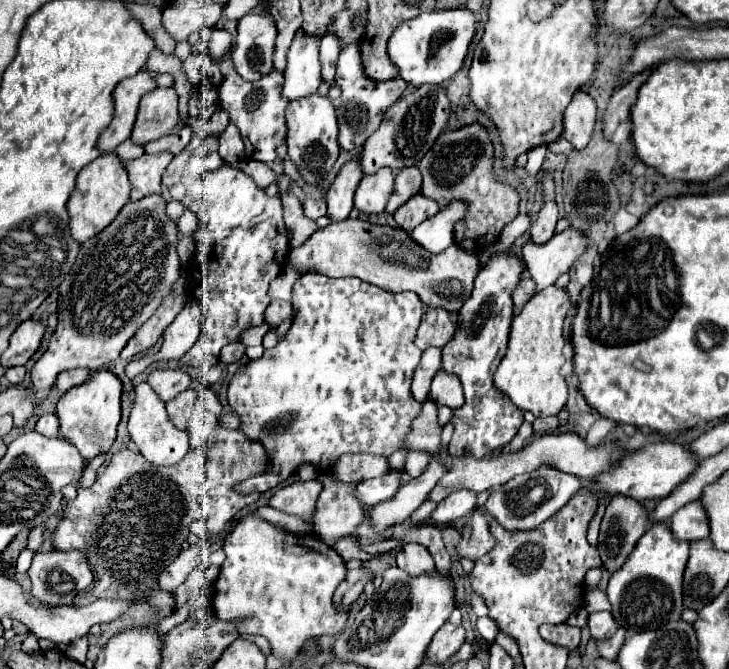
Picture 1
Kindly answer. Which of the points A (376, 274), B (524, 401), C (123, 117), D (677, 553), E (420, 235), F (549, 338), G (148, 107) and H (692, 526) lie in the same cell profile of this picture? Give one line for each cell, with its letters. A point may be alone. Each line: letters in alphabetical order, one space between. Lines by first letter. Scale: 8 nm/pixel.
A
B F
C
D
E
G
H

